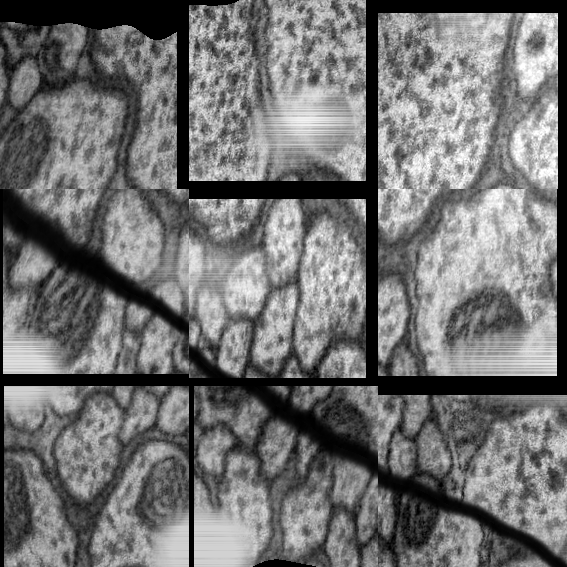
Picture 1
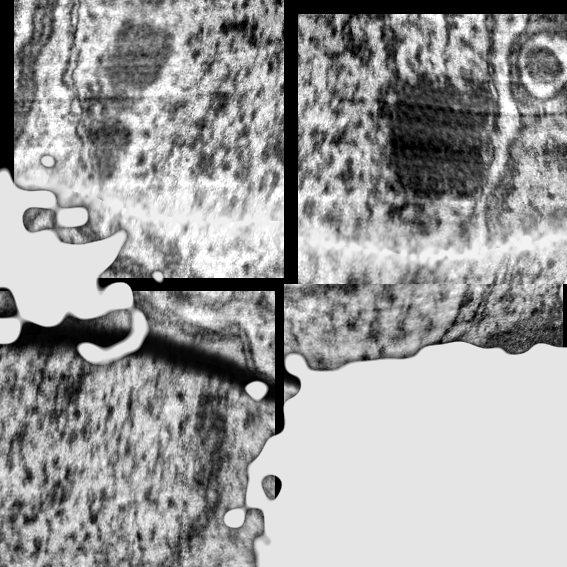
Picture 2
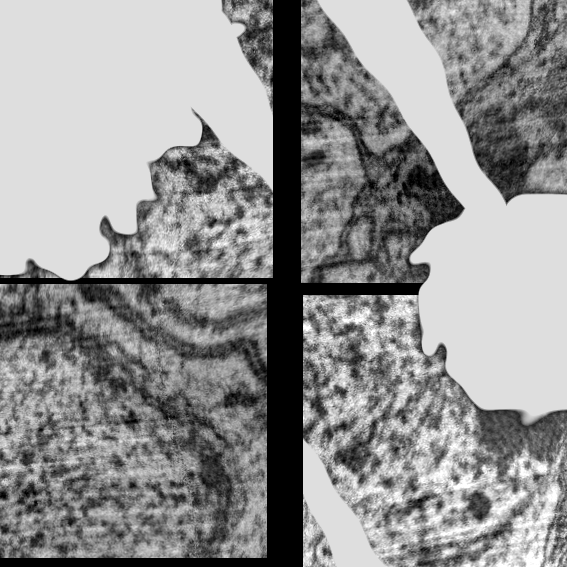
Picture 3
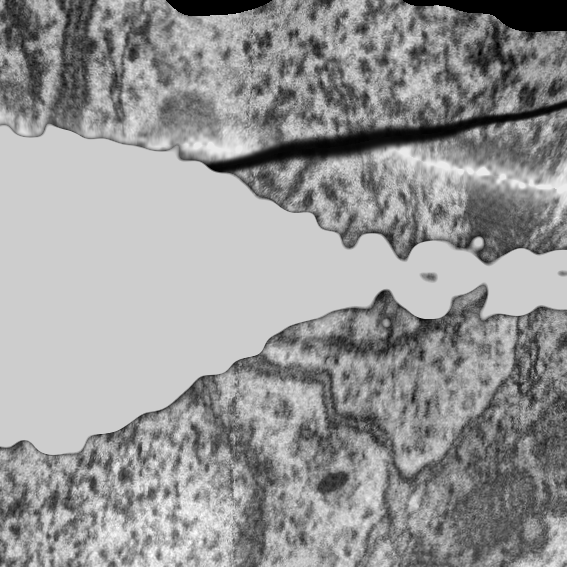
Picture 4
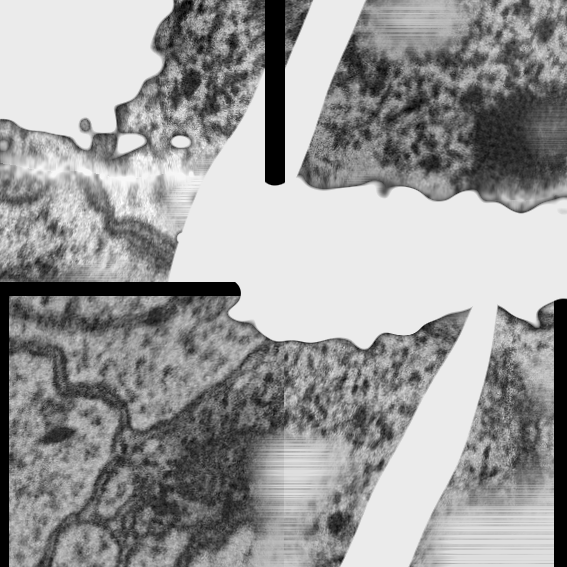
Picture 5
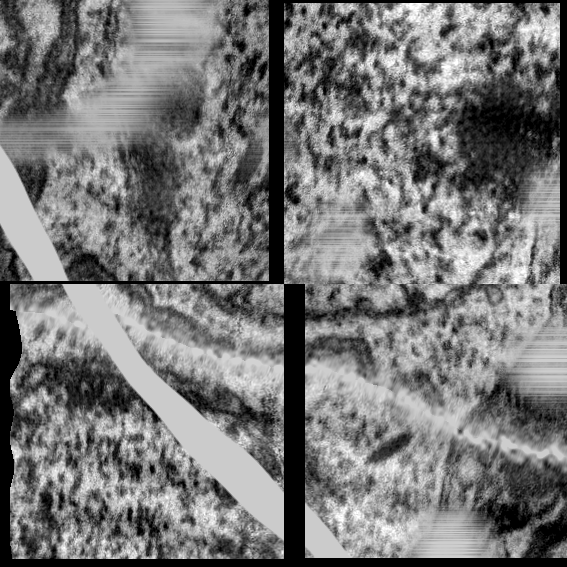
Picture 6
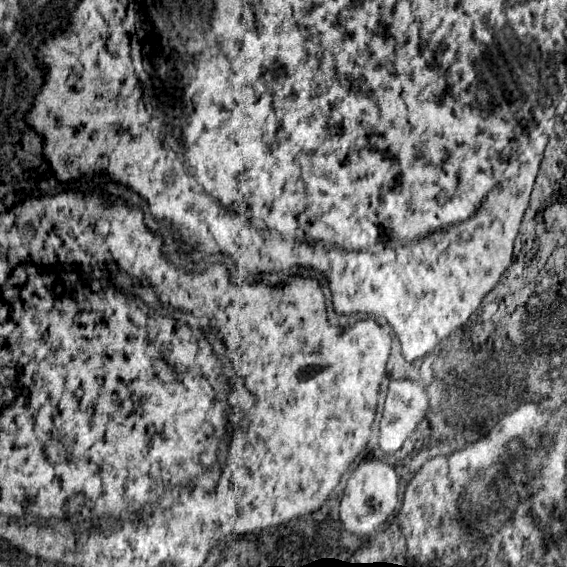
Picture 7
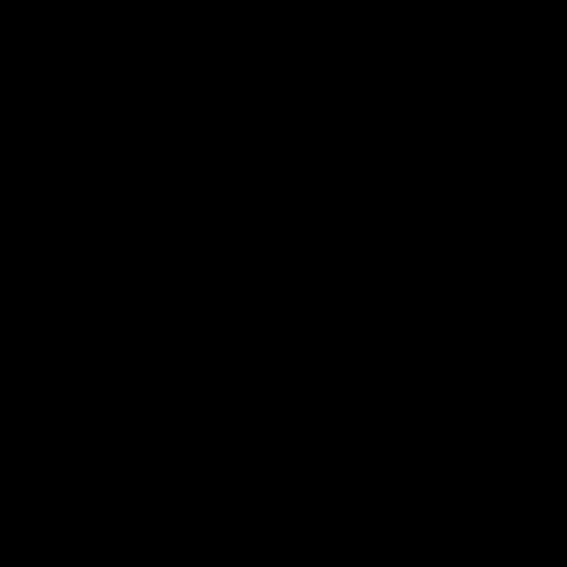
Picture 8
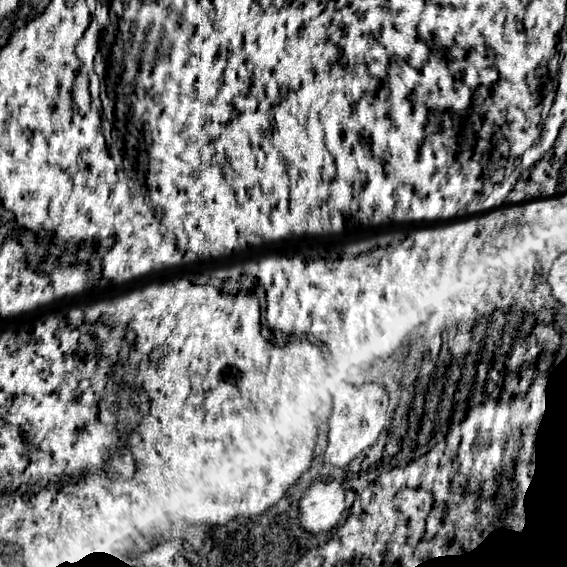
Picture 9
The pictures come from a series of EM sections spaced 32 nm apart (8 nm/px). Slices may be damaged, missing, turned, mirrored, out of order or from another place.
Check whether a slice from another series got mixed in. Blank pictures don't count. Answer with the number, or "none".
1

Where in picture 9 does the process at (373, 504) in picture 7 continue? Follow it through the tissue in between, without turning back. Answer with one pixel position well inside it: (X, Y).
(321, 509)

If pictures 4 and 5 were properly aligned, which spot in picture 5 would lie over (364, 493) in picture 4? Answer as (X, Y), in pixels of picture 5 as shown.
(95, 445)

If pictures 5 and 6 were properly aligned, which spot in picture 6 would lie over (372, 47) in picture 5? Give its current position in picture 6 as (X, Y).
(344, 70)

